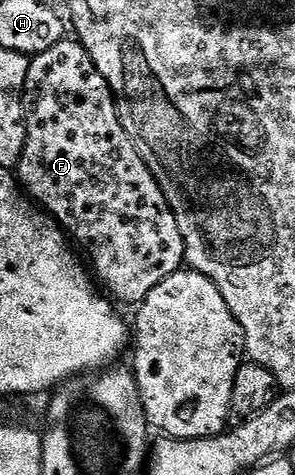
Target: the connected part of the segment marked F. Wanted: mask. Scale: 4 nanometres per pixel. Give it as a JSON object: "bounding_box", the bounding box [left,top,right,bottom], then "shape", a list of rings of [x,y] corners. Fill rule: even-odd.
{"bounding_box":[17,37,185,305],"shape":[[[64,37],[60,43],[53,45],[53,49],[45,49],[45,53],[34,56],[33,61],[29,65],[29,73],[25,77],[25,85],[23,86],[23,124],[27,127],[27,136],[25,137],[25,145],[23,146],[23,152],[19,158],[17,168],[17,179],[21,184],[22,190],[42,210],[46,211],[76,244],[79,242],[83,246],[84,252],[82,251],[82,254],[84,256],[87,254],[91,258],[92,264],[90,263],[90,266],[93,268],[94,278],[102,284],[106,294],[112,300],[118,301],[120,304],[123,302],[138,305],[142,303],[145,297],[149,297],[149,293],[153,293],[153,289],[157,289],[157,285],[161,285],[161,281],[165,281],[165,277],[169,277],[181,270],[185,263],[183,258],[185,241],[181,237],[181,229],[177,225],[177,217],[173,213],[173,209],[169,205],[161,185],[157,185],[157,181],[151,176],[151,170],[145,165],[141,153],[137,153],[129,133],[125,133],[125,129],[119,120],[115,94],[109,89],[105,77],[101,77],[97,65],[93,65],[93,57],[89,57],[89,53],[83,48],[82,43],[74,38]]]}

